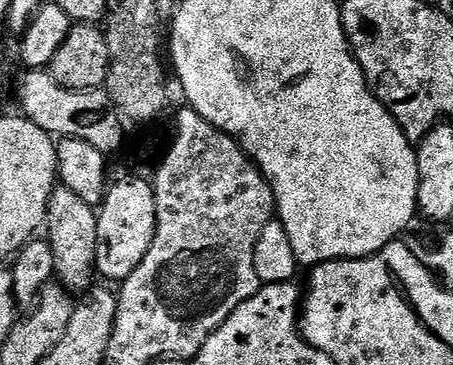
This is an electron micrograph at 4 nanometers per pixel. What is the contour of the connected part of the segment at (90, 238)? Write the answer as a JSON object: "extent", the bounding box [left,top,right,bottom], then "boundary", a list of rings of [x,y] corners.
{"extent":[47,184,97,295],"boundary":[[[58,184],[49,196],[47,240],[53,248],[55,273],[60,284],[77,295],[84,294],[94,284],[92,281],[93,277],[95,278],[97,219],[94,206],[83,203],[83,199],[79,199],[79,195],[75,195],[75,191],[71,191],[66,185]]]}

